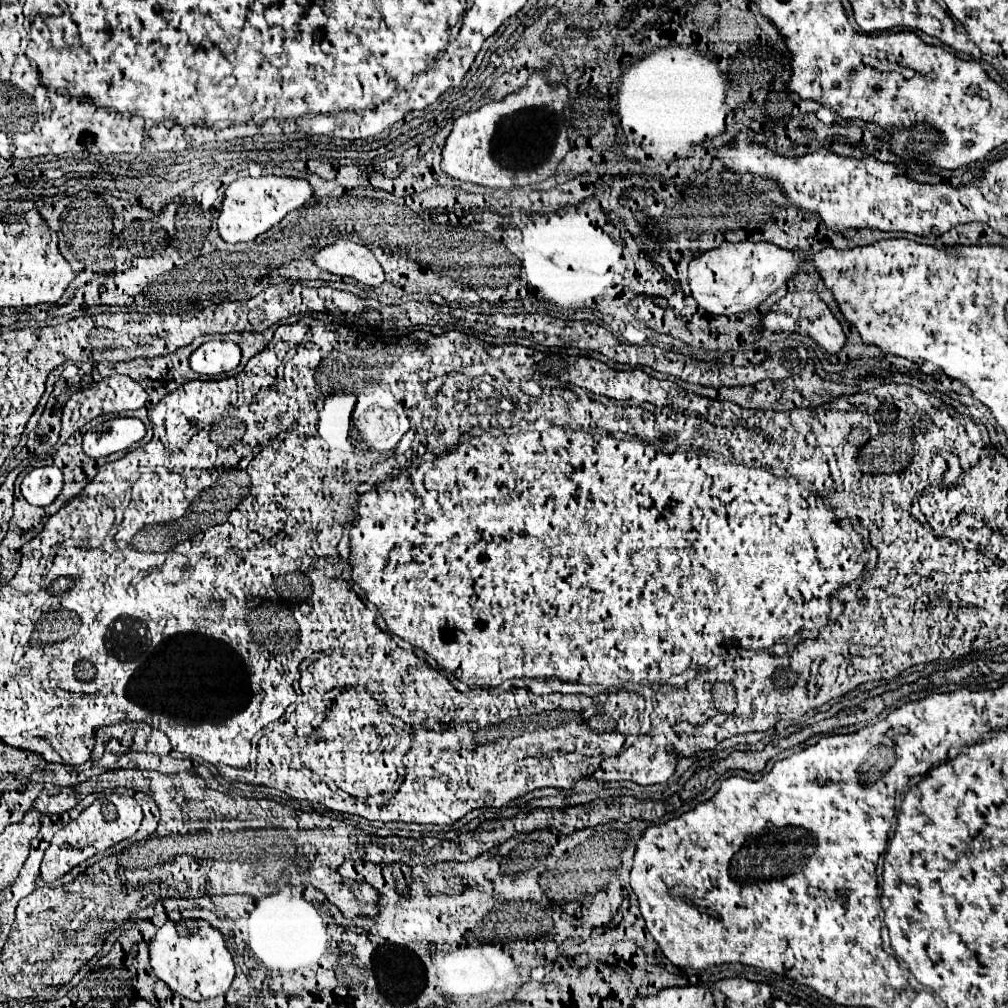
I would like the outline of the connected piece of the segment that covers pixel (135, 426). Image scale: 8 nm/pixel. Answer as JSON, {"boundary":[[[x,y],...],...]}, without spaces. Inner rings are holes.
{"boundary":[[[113,418],[103,428],[91,428],[83,434],[83,452],[89,458],[105,458],[113,452],[123,452],[141,442],[145,426],[137,418]]]}

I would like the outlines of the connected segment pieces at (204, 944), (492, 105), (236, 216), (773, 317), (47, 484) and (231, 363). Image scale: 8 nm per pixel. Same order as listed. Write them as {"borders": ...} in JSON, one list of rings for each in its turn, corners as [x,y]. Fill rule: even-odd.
{"borders":[[[[203,918],[167,920],[149,942],[149,962],[155,976],[167,980],[173,992],[197,1002],[223,996],[235,978],[235,962],[225,936]]],[[[533,70],[527,84],[513,94],[507,94],[499,102],[489,102],[475,112],[463,114],[453,122],[453,130],[441,152],[441,170],[461,182],[483,186],[489,190],[511,190],[519,186],[529,186],[555,176],[559,162],[569,152],[569,136],[565,126],[565,108],[569,100],[569,90],[563,84],[549,82],[543,70]]],[[[259,176],[259,178],[239,178],[225,190],[223,204],[219,208],[217,230],[227,244],[251,242],[271,226],[283,220],[283,216],[299,208],[307,198],[311,198],[311,186],[301,178],[285,176]]],[[[787,292],[779,302],[775,302],[771,306],[771,310],[762,320],[762,326],[764,325],[765,330],[772,333],[790,332],[807,335],[829,354],[837,354],[845,346],[845,340],[847,340],[839,320],[831,314],[827,304],[823,300],[819,300],[815,292]],[[797,302],[799,302],[799,306],[797,306]]],[[[38,467],[23,478],[21,494],[31,506],[49,506],[59,496],[63,484],[64,476],[59,468]]],[[[209,340],[201,344],[189,358],[189,366],[197,374],[223,374],[239,366],[241,350],[233,342]]]]}

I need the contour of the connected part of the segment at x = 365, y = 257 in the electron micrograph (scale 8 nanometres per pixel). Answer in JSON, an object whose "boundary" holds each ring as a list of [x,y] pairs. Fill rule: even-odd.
{"boundary":[[[339,240],[321,248],[315,262],[331,274],[349,276],[370,287],[378,287],[385,282],[385,272],[375,254],[367,246],[349,240]]]}

